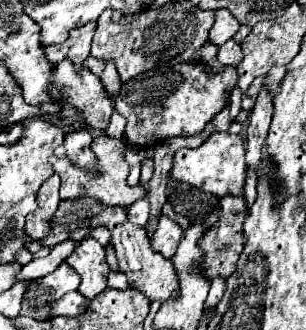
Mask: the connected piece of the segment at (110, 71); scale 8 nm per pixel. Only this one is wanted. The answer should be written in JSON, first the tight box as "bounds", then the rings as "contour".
{"bounds":[100,60,122,98],"contour":[[[104,60],[104,64],[106,64],[106,68],[104,68],[104,72],[100,74],[100,80],[102,80],[106,92],[114,98],[114,96],[120,92],[122,84],[120,84],[120,78],[118,78],[118,72],[116,72],[116,64],[114,64],[114,60]]]}

